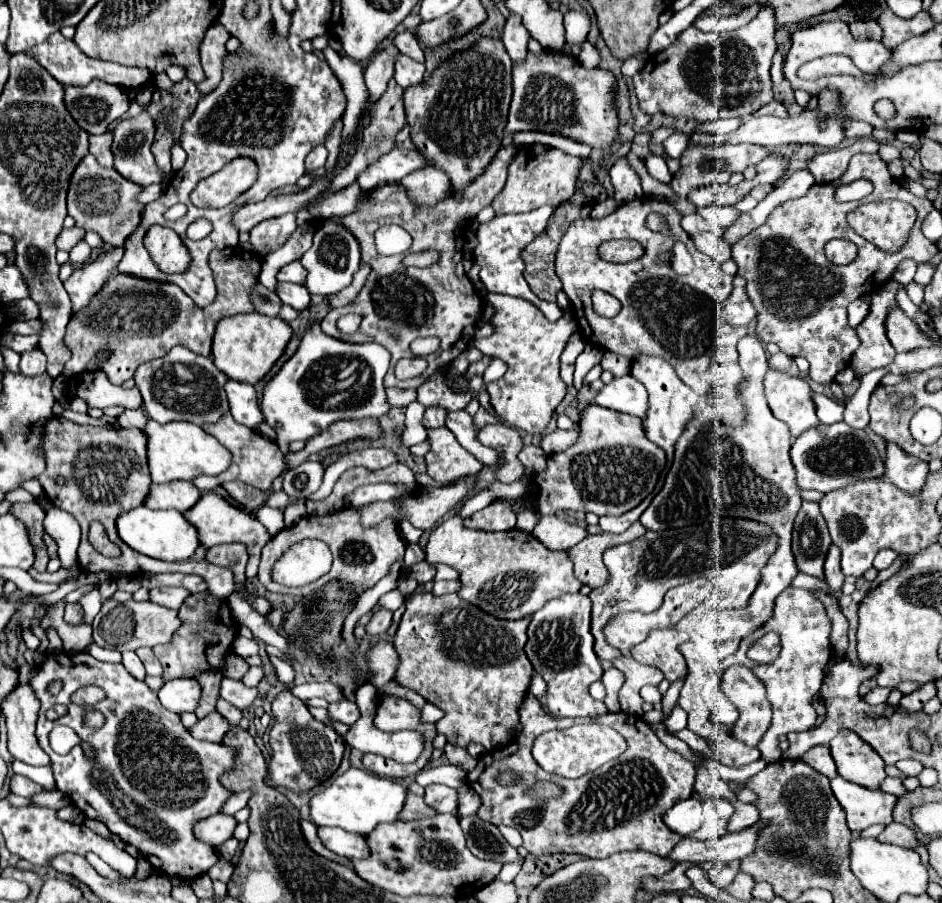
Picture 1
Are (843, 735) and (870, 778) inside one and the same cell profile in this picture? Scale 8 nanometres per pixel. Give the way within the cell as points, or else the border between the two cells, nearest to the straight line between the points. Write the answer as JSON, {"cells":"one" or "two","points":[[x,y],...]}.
{"cells":"one","points":[[844,758]]}

